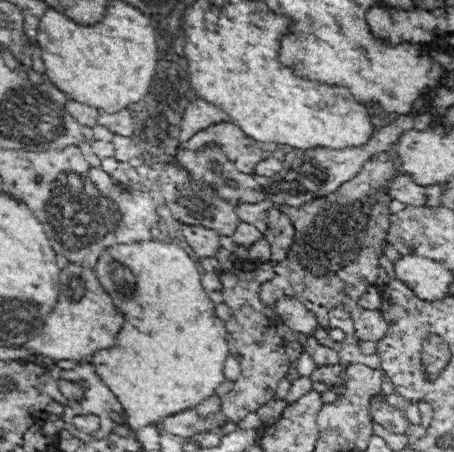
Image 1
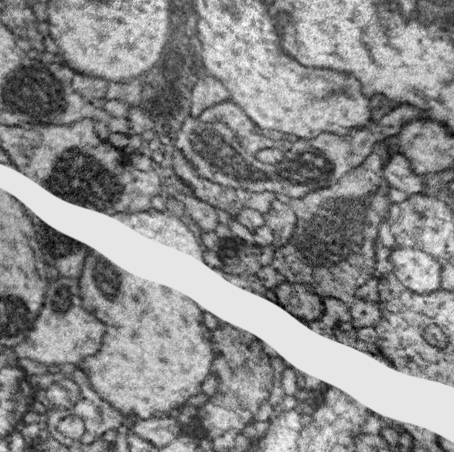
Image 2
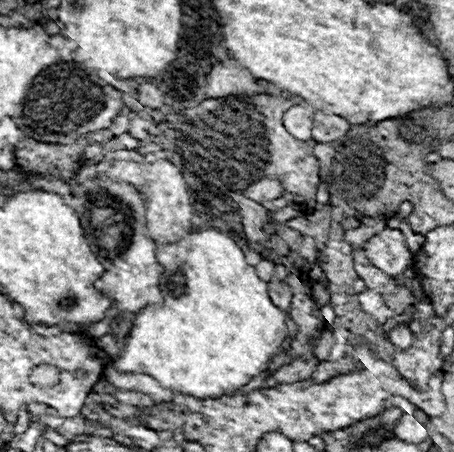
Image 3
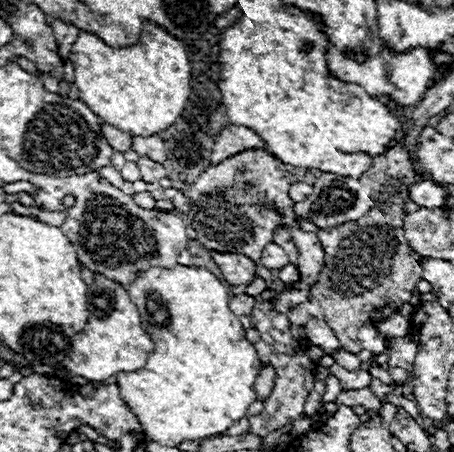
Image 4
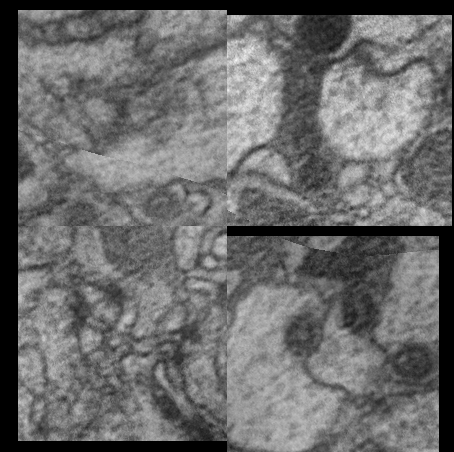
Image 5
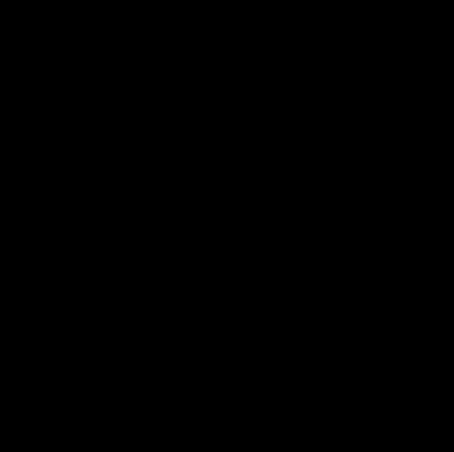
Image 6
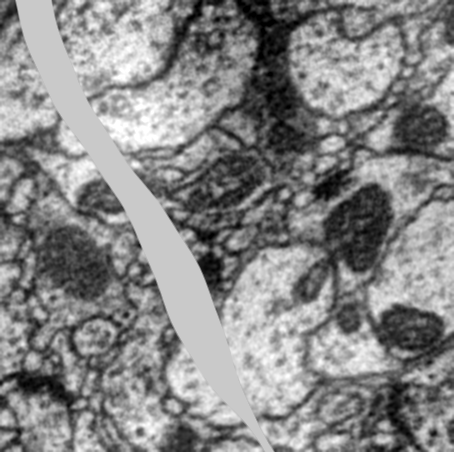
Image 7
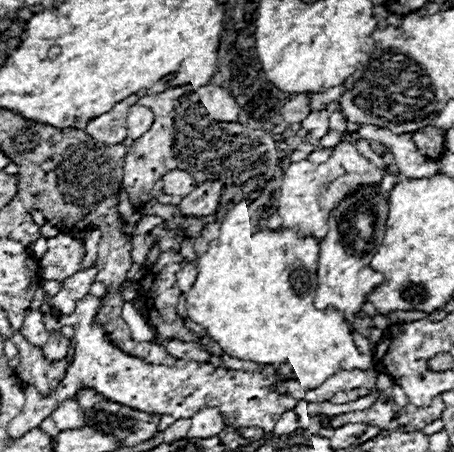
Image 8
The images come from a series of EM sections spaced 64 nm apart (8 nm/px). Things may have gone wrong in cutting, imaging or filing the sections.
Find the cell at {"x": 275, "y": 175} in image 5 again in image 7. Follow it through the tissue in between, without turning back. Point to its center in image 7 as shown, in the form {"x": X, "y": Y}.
{"x": 241, "y": 123}

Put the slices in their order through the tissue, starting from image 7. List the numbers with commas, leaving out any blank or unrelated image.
7, 2, 1, 4, 5, 8, 3

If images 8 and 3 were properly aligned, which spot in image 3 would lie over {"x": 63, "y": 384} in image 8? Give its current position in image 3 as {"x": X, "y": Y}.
{"x": 400, "y": 376}

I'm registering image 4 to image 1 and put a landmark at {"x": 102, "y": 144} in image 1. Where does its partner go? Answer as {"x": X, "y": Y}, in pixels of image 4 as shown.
{"x": 132, "y": 165}

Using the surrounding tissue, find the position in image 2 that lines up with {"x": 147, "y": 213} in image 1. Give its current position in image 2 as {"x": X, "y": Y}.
{"x": 154, "y": 189}

